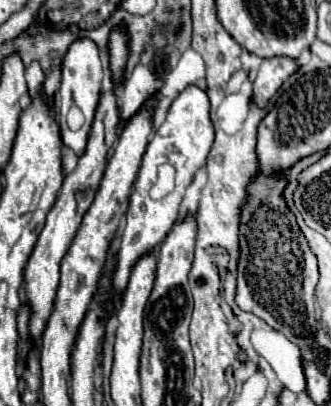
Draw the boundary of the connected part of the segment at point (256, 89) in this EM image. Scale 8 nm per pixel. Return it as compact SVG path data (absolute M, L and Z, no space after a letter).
M269 57L263 61L257 79L253 81L253 101L259 107L265 107L269 99L277 93L285 79L289 79L297 69L295 59L291 57Z

